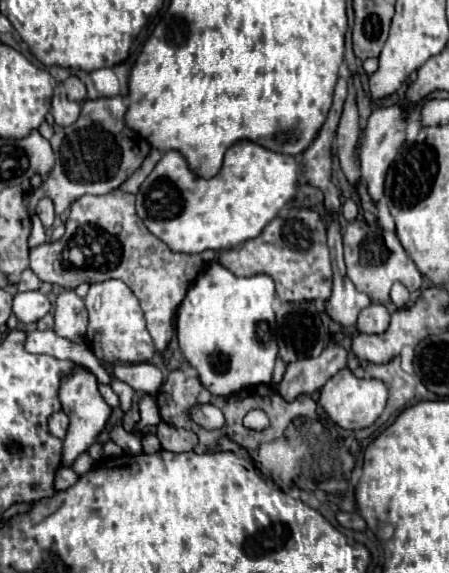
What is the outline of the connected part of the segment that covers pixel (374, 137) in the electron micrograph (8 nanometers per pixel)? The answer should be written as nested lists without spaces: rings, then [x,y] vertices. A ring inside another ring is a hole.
[[[401,106],[377,108],[369,118],[363,142],[359,146],[359,160],[361,160],[363,182],[367,182],[367,190],[373,202],[377,202],[383,196],[383,180],[385,180],[389,164],[393,162],[393,158],[397,156],[397,150],[401,148],[405,140],[405,130],[407,130],[407,116],[405,116],[405,108]]]

